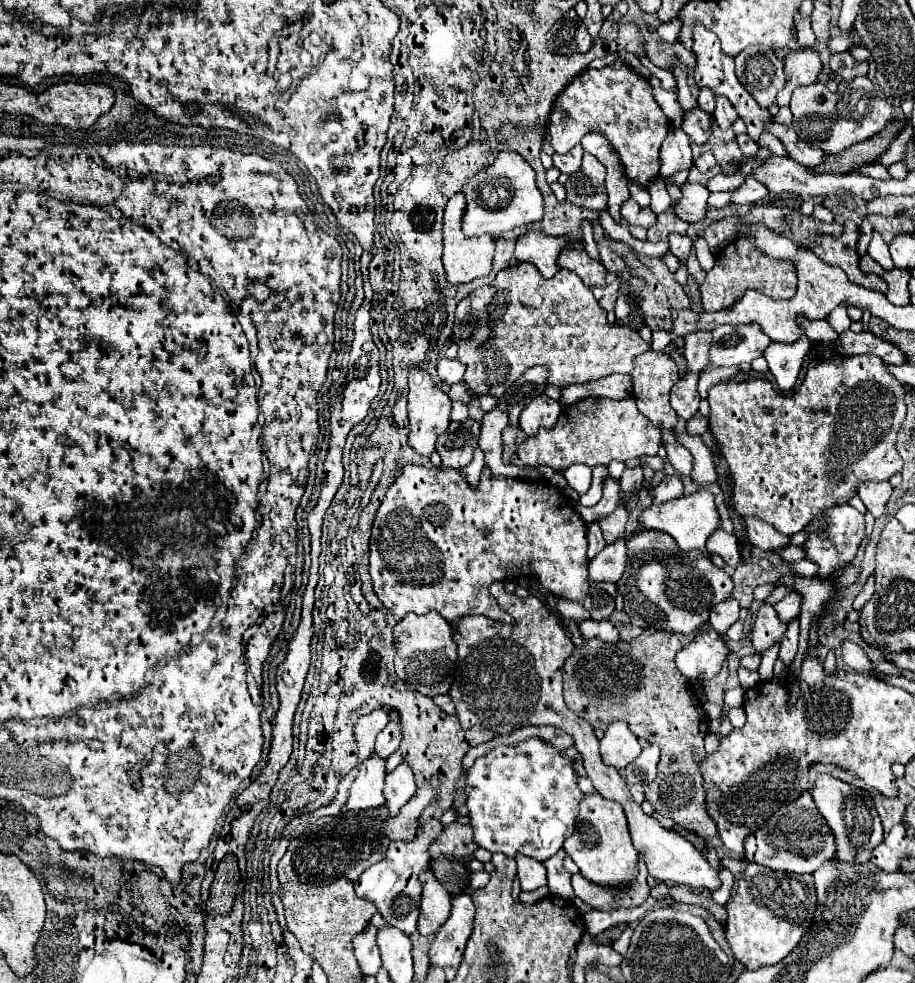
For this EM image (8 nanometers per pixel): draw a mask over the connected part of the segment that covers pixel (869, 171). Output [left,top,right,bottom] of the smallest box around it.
[851,162,891,180]

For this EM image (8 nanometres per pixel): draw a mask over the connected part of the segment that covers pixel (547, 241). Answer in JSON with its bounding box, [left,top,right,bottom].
[516,231,582,279]

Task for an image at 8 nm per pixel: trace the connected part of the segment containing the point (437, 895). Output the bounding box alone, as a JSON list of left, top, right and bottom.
[418,869,452,935]

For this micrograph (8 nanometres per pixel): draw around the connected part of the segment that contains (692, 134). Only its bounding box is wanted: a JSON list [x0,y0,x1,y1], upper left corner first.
[682,109,712,145]

